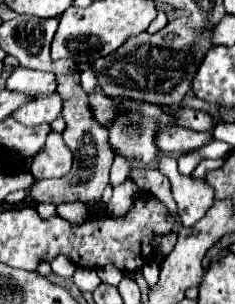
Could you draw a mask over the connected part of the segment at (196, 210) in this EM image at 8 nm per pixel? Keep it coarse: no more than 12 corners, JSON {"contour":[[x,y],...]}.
{"contour":[[160,156],[158,170],[172,182],[180,222],[190,228],[214,204],[212,186],[176,170]]}

